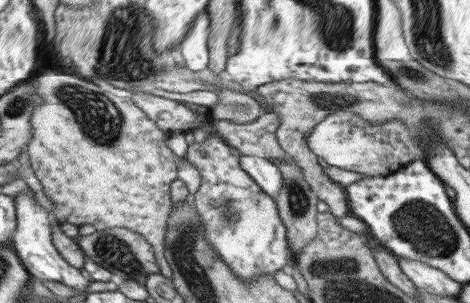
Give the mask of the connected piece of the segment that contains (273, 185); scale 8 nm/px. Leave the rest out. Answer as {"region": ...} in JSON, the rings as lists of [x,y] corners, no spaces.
{"region":[[[242,155],[240,167],[255,180],[266,195],[274,197],[278,193],[282,178],[280,170],[270,160],[254,155]]]}

